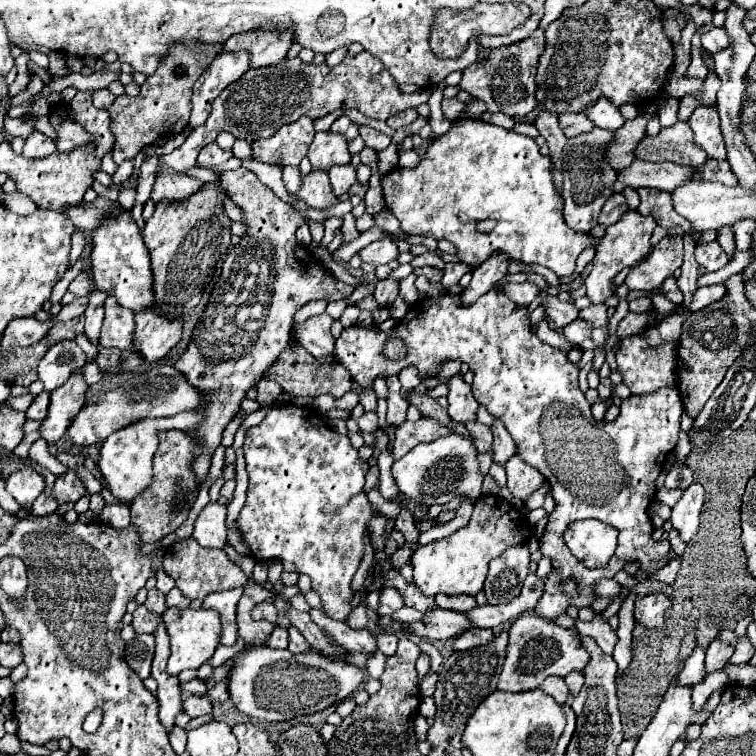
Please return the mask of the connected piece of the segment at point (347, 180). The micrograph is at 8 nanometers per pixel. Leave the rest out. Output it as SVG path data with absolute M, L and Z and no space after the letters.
M344 165L344 167L332 167L328 171L330 175L330 183L332 183L332 191L340 197L344 193L348 193L348 189L356 183L356 169L352 165Z

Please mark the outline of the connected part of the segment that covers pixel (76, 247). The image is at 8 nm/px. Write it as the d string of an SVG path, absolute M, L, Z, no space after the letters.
M76 231L72 235L72 251L70 251L70 265L74 265L74 261L78 259L78 255L82 253L82 247L86 245L86 233L84 231Z

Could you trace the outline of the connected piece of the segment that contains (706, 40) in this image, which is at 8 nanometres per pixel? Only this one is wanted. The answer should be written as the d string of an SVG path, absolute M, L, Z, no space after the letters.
M714 27L712 31L708 31L708 33L702 35L702 45L704 45L710 53L718 53L718 51L722 51L724 47L730 47L732 41L734 41L734 39L732 39L724 29L718 29L718 27Z

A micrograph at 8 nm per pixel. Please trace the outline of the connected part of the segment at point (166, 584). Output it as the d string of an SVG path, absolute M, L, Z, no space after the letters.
M156 559L154 563L158 565L158 571L156 571L156 579L158 579L156 589L158 589L158 591L162 591L162 593L166 595L166 593L168 593L168 591L174 587L174 583L172 583L172 579L170 579L170 577L168 577L168 575L162 571L162 561L158 561L158 559Z

